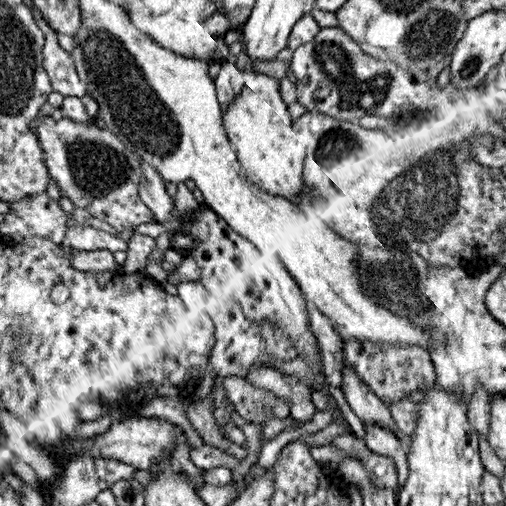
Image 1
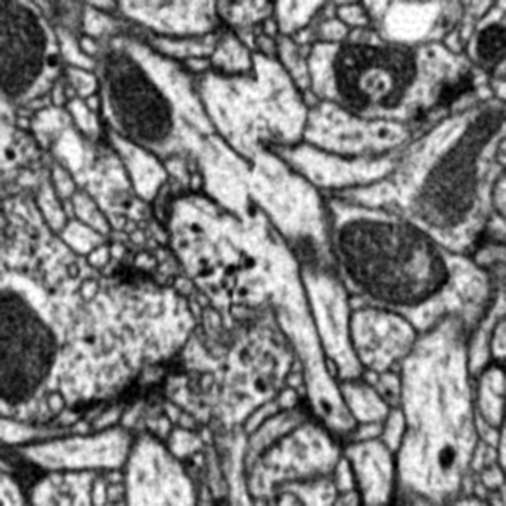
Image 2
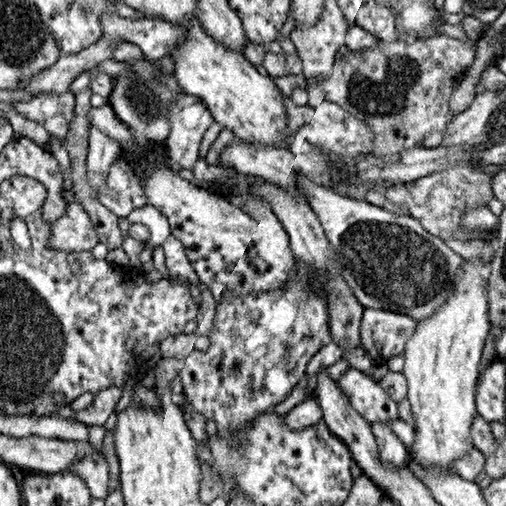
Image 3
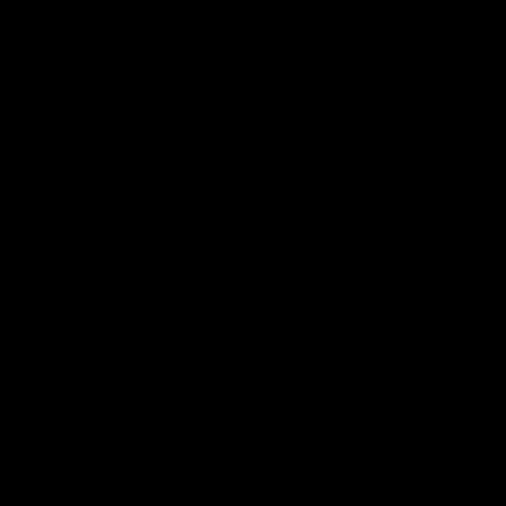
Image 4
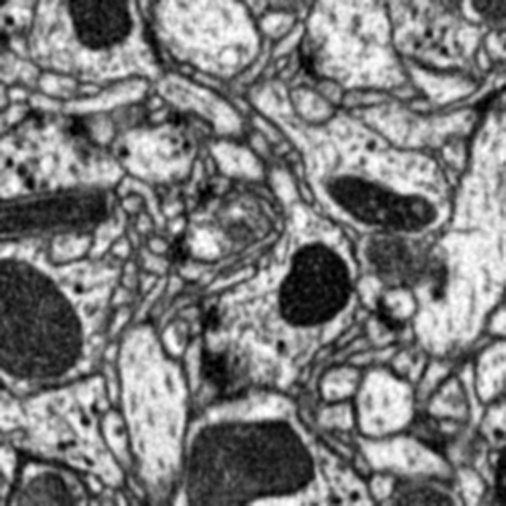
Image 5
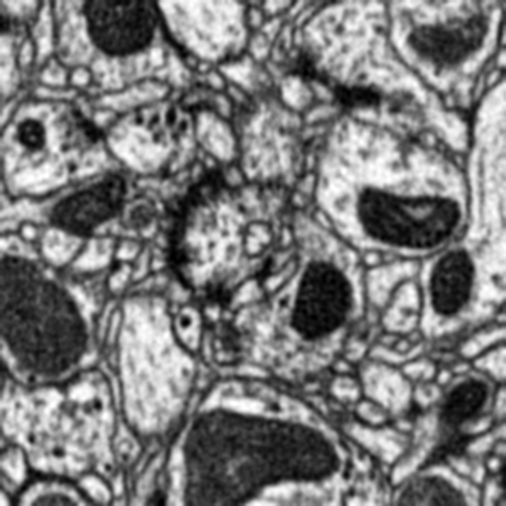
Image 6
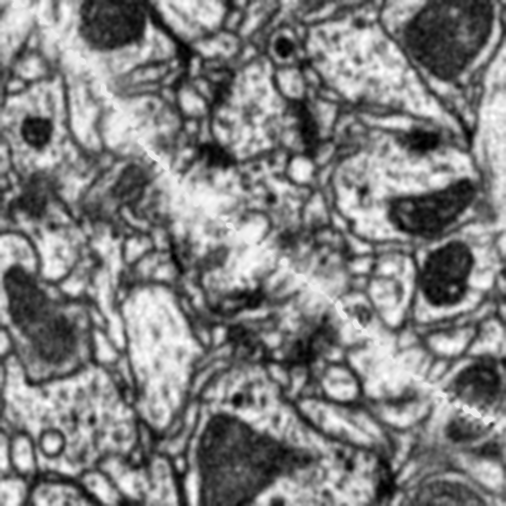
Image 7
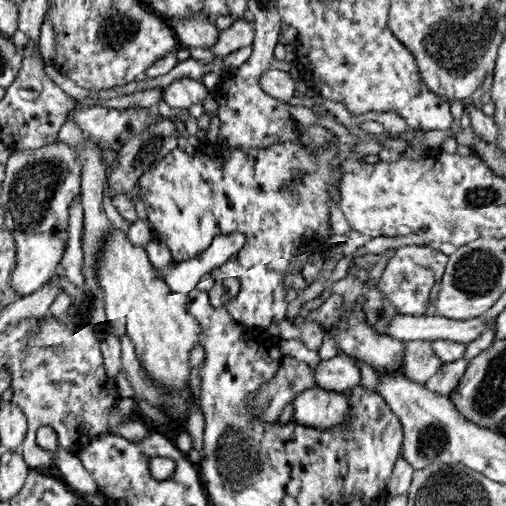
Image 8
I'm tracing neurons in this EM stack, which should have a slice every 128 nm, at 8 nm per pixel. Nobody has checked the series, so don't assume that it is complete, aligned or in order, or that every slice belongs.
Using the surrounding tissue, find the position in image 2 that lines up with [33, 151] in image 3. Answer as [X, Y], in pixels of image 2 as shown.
[36, 154]

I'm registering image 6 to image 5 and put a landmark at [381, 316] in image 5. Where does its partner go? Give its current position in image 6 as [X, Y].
[384, 335]

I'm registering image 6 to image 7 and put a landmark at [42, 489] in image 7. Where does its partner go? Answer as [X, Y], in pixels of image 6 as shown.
[37, 487]

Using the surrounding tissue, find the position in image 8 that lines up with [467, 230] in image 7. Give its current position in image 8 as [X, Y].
[490, 235]

